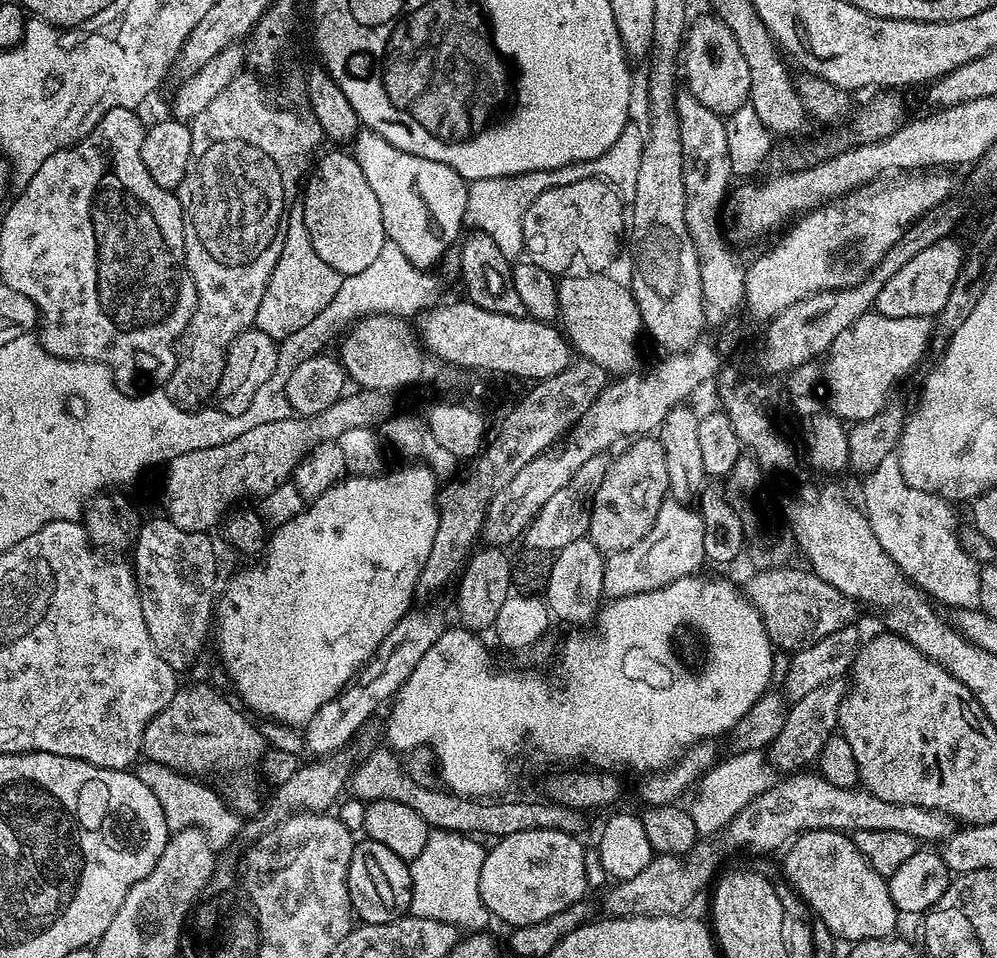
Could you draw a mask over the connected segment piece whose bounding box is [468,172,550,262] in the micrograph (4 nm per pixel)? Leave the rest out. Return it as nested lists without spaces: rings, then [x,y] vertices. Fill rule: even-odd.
[[[528,172],[528,180],[522,180],[519,176],[499,176],[498,178],[486,178],[474,180],[468,184],[468,212],[476,212],[475,227],[479,231],[490,234],[494,242],[498,242],[498,250],[509,262],[521,259],[525,251],[523,242],[523,218],[528,207],[535,202],[544,192],[550,190],[548,180],[536,180]]]

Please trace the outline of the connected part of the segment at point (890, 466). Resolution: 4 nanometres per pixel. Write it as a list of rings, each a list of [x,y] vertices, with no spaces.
[[[896,458],[881,461],[875,470],[863,477],[862,482],[864,482],[862,511],[868,517],[884,553],[899,566],[909,581],[933,601],[941,600],[942,603],[948,604],[949,609],[976,608],[980,598],[981,565],[964,547],[958,535],[958,528],[956,532],[956,522],[952,518],[953,505],[943,496],[934,496],[931,492],[910,487],[902,478],[900,462]]]

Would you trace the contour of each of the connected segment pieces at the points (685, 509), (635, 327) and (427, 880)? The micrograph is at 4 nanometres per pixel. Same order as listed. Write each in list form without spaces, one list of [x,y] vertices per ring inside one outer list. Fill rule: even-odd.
[[[671,498],[665,499],[664,505],[658,510],[656,524],[642,538],[640,543],[621,552],[611,553],[604,561],[604,586],[603,595],[613,601],[619,601],[627,596],[642,595],[648,592],[664,589],[675,580],[681,580],[687,576],[695,576],[706,561],[704,550],[704,517],[695,507],[680,504]]]
[[[568,274],[559,281],[558,302],[560,303],[559,323],[564,323],[562,327],[563,335],[569,345],[576,348],[581,357],[586,360],[593,360],[602,370],[613,377],[621,378],[637,371],[636,359],[640,352],[636,349],[636,343],[642,337],[642,327],[639,318],[638,306],[635,298],[626,286],[620,286],[606,274],[583,274],[584,276],[572,276]]]
[[[429,831],[428,841],[418,854],[416,860],[411,861],[412,869],[412,906],[411,915],[422,919],[434,919],[438,922],[452,924],[459,930],[484,930],[489,927],[490,913],[482,902],[478,882],[482,874],[482,862],[486,851],[479,839],[465,836],[463,832]]]

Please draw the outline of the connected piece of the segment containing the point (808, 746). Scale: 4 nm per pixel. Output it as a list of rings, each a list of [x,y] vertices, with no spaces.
[[[843,679],[832,680],[795,701],[785,715],[781,731],[766,750],[767,763],[773,769],[784,771],[784,774],[803,769],[810,761],[813,763],[819,757],[826,738],[837,729],[837,714],[846,692],[847,685]]]

